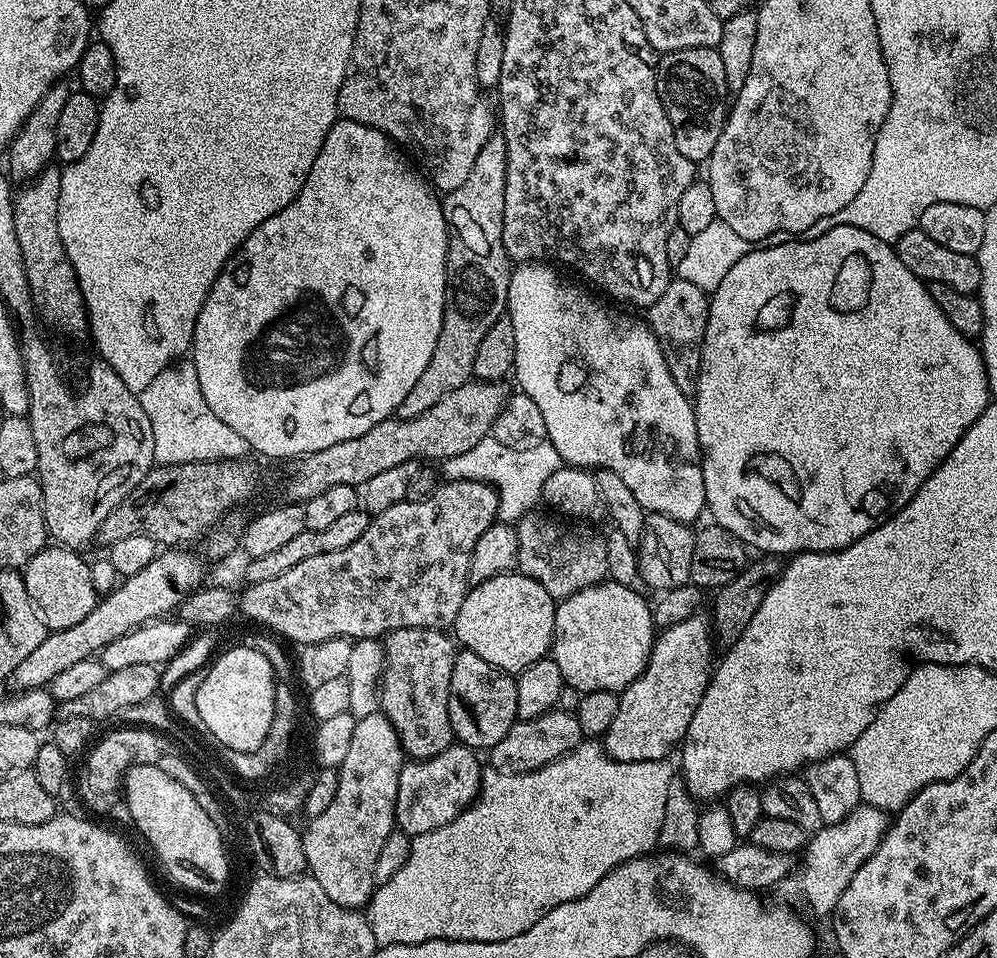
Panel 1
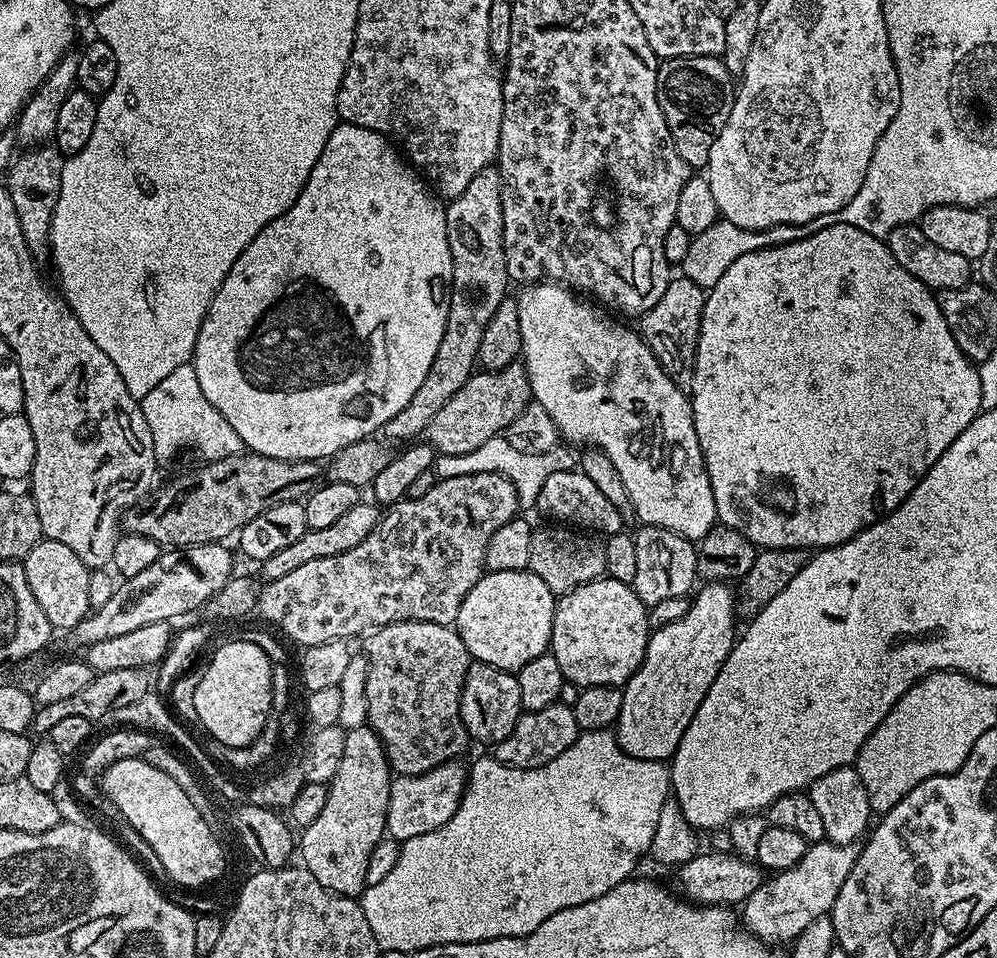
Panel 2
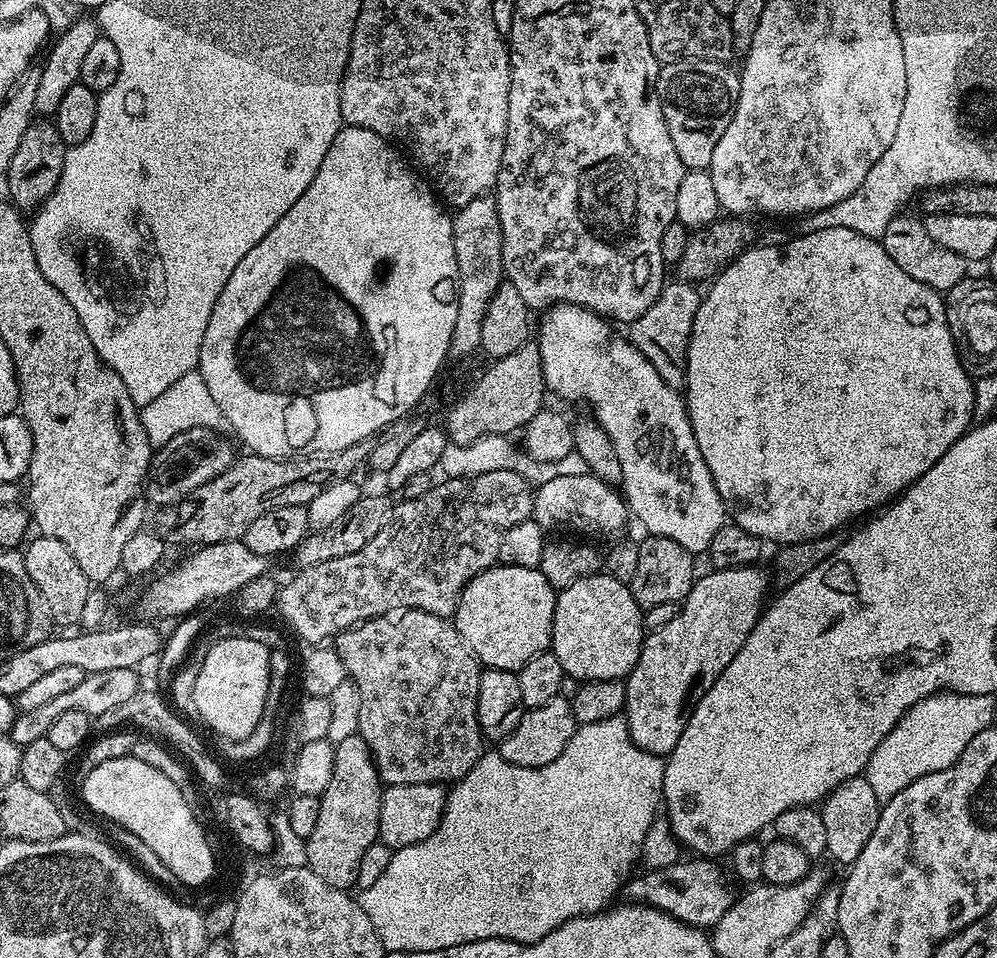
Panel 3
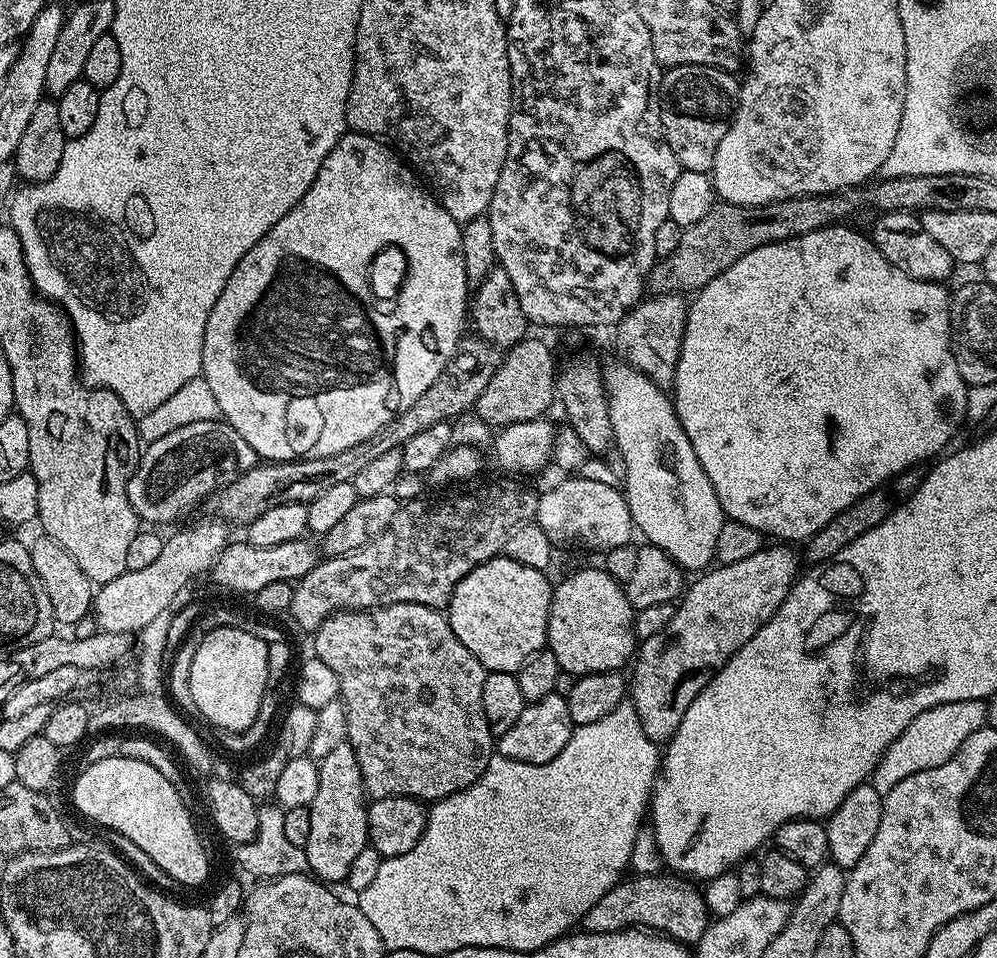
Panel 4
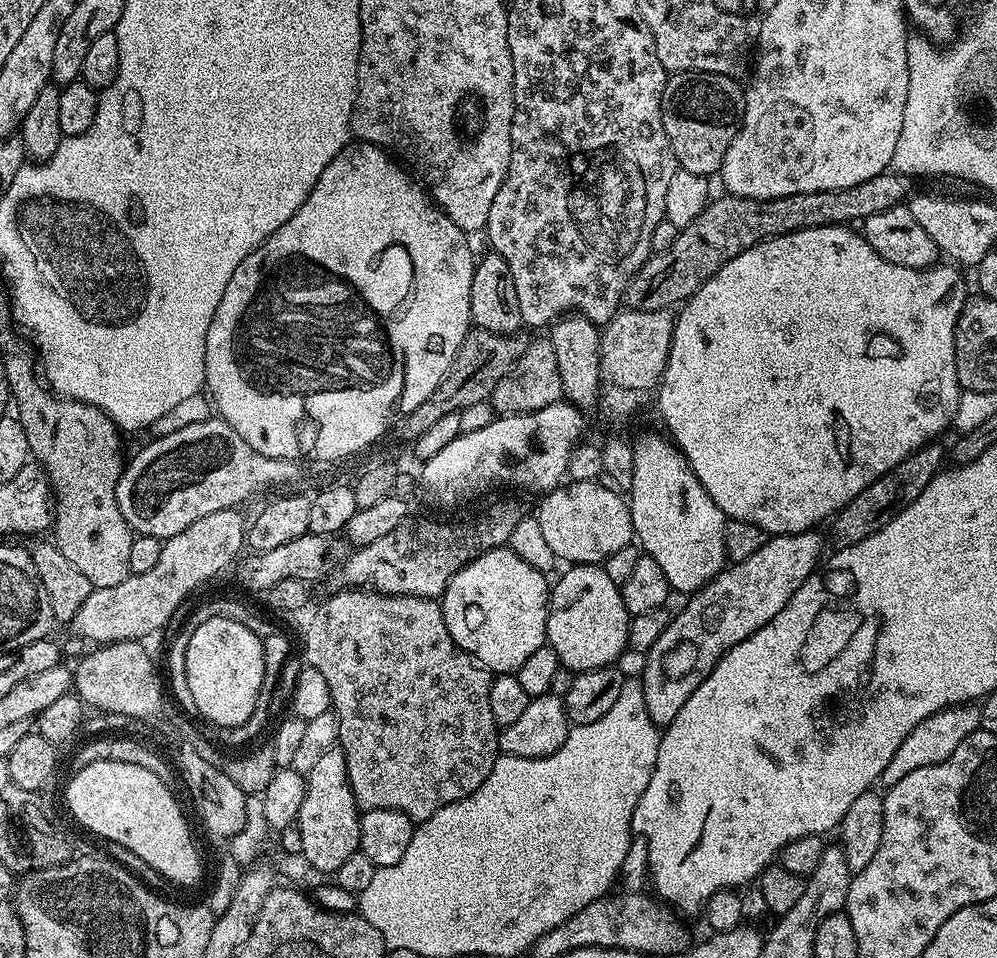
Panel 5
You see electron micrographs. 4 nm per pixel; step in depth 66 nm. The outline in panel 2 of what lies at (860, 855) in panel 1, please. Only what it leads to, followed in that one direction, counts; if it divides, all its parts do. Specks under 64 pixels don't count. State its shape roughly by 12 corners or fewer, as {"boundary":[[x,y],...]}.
{"boundary":[[809,843],[744,900],[757,940],[791,942],[831,913],[856,844]]}

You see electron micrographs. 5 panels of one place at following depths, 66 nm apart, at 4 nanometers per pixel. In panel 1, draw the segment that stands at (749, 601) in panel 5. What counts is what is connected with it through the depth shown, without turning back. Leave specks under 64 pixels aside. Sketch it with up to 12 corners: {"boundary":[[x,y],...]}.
{"boundary":[[704,614],[657,635],[619,693],[609,756],[677,751],[712,679]]}

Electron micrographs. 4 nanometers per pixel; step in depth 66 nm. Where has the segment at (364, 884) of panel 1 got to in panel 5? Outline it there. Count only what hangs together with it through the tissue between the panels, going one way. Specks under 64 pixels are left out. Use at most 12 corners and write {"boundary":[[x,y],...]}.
{"boundary":[[339,746],[306,773],[295,825],[317,873],[360,847]]}

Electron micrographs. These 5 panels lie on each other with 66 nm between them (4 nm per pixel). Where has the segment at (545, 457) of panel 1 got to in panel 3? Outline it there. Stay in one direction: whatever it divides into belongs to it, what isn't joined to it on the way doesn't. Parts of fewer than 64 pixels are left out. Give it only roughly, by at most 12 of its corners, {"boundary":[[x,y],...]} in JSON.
{"boundary":[[490,434],[442,450],[445,480],[514,470],[533,486],[589,475],[574,450],[538,462],[508,436]]}

